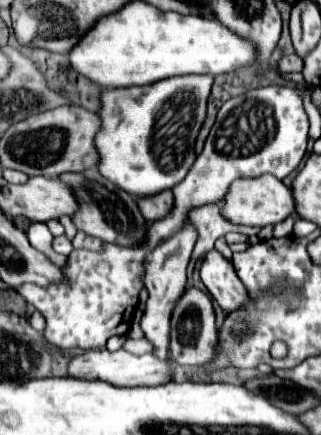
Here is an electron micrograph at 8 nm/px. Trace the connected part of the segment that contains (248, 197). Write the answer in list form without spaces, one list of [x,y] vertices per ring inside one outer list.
[[[263,174],[261,178],[251,178],[251,180],[247,178],[245,182],[235,182],[229,188],[229,194],[225,196],[221,212],[233,224],[263,228],[263,226],[283,222],[289,216],[295,216],[295,198],[293,198],[293,190],[287,188],[281,180],[277,180],[269,174]]]

